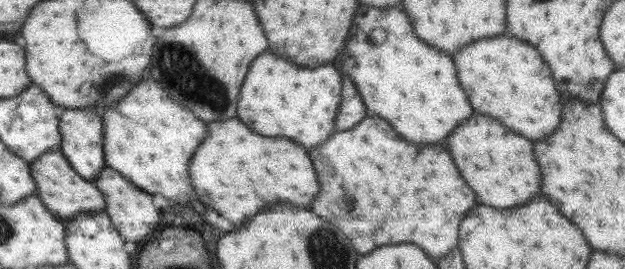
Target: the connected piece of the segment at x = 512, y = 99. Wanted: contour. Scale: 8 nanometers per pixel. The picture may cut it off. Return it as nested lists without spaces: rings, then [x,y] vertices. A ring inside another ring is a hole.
[[[506,33],[475,40],[463,49],[451,57],[458,71],[460,87],[466,91],[471,105],[476,106],[474,112],[492,114],[492,118],[500,118],[504,126],[512,126],[512,130],[520,130],[532,140],[540,140],[554,132],[560,122],[560,96],[548,64],[534,46],[510,38]]]

